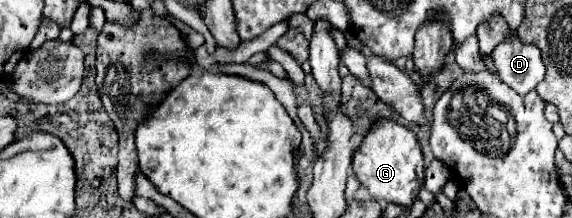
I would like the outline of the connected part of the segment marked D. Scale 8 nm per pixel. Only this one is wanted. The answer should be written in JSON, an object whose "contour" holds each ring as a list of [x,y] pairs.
{"contour":[[[510,30],[508,36],[494,48],[492,62],[500,80],[504,80],[518,94],[534,90],[544,78],[540,48],[534,44],[524,44],[514,30]]]}

